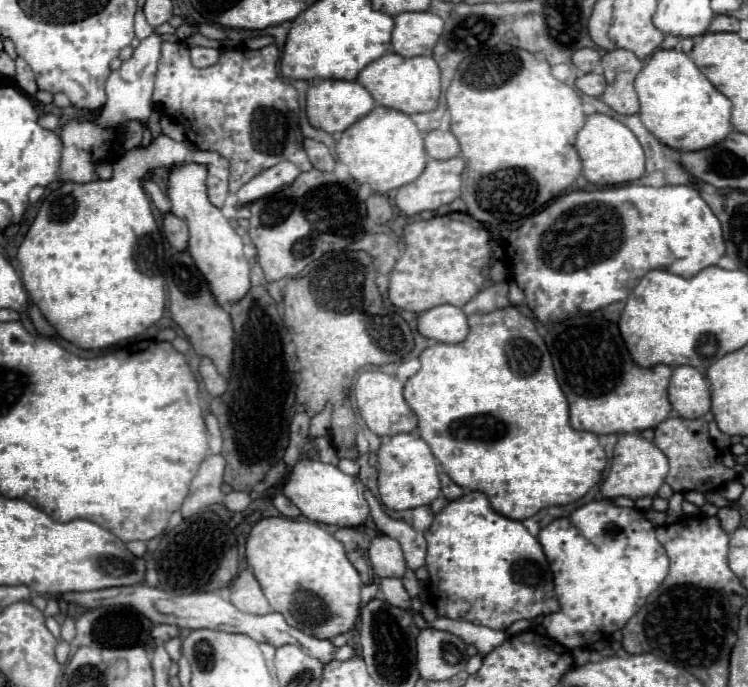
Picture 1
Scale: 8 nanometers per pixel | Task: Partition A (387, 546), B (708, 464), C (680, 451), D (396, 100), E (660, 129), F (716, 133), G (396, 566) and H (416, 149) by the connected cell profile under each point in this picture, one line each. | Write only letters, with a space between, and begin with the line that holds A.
A G
B C
D
E F
H

